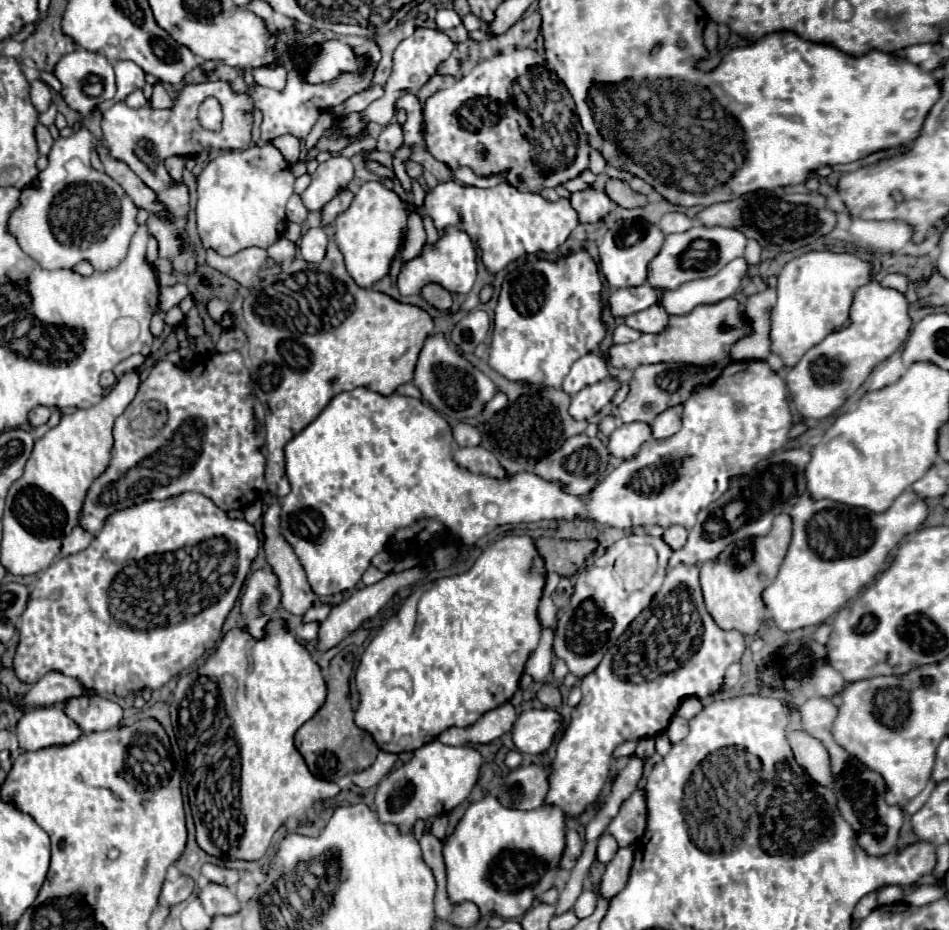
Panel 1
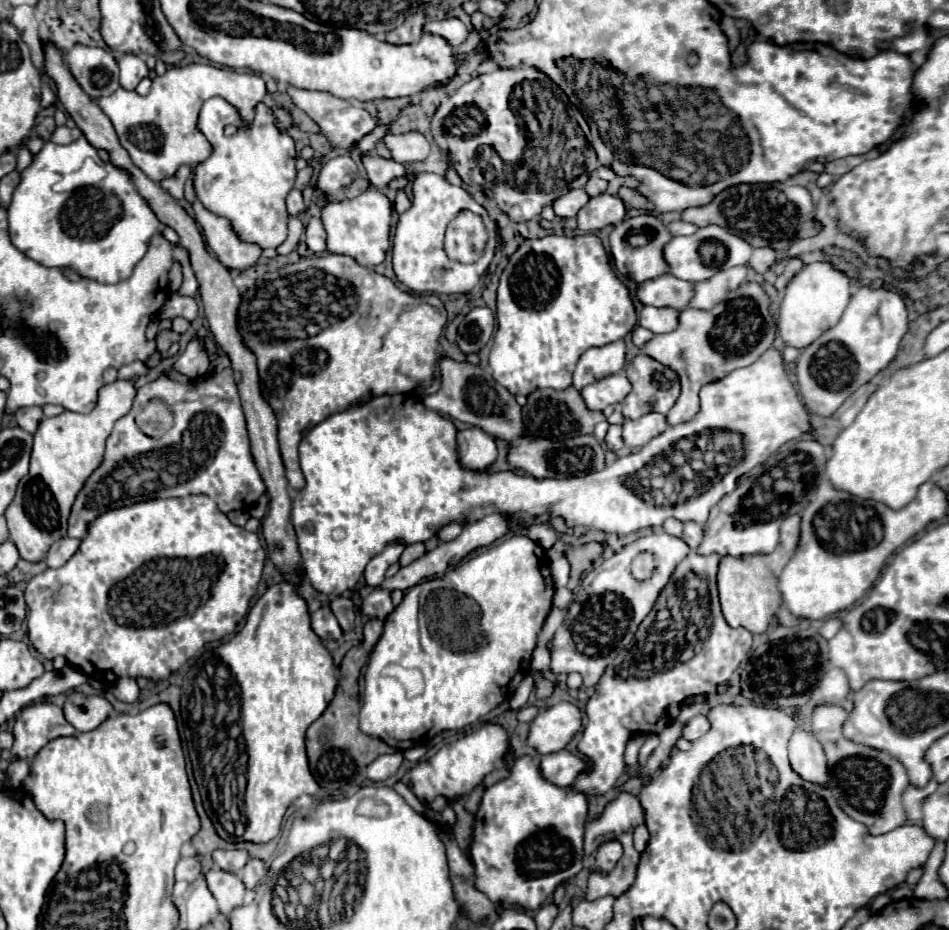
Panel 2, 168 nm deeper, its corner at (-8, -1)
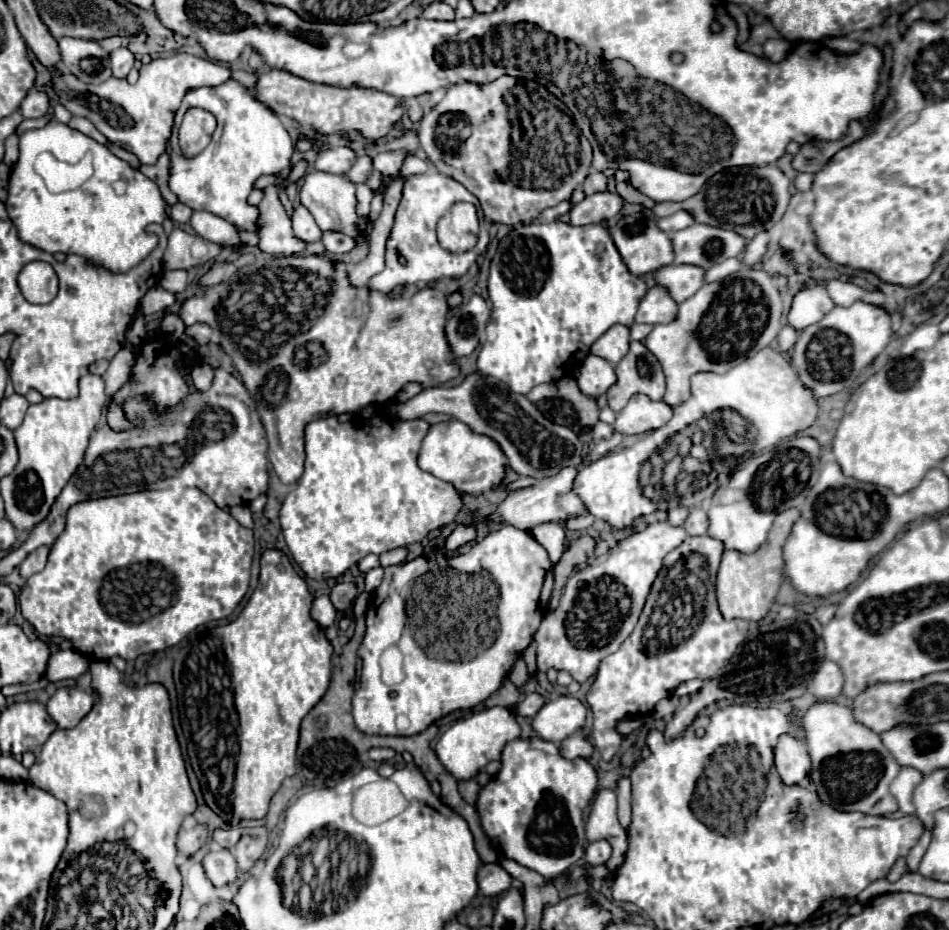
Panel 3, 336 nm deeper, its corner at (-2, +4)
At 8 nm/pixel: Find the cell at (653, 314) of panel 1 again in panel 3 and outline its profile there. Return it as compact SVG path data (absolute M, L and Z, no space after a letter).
M656 285L640 301L640 307L636 313L636 323L650 323L650 325L670 323L670 321L674 321L676 313L678 313L676 301L666 293L666 289Z

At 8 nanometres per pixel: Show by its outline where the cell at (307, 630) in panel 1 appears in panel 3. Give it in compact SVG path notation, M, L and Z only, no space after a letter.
M326 595L314 599L310 615L312 615L312 619L314 619L322 629L334 625L334 621L336 621L336 609L334 609L334 605L330 603L330 599L328 599Z

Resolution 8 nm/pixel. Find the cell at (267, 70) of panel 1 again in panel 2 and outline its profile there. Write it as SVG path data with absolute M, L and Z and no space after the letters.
M288 88L288 94L320 126L322 134L326 134L330 138L330 142L338 148L348 150L356 140L360 140L366 132L370 132L374 128L372 126L374 118L356 100L340 100L340 98L334 98L324 92L310 92L310 90L300 90L300 88Z

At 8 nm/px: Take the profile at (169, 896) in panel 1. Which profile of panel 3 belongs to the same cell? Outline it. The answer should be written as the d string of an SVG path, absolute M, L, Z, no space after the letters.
M196 825L194 829L190 831L180 831L178 833L178 841L176 841L176 847L178 847L178 853L184 855L184 857L192 857L204 843L208 841L208 829L204 825Z

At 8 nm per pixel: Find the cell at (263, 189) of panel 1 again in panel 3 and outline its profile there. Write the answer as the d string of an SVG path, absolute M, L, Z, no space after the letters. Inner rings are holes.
M230 79L226 85L218 85L218 89L194 89L194 93L186 93L174 119L170 137L170 189L178 195L178 201L190 209L206 209L234 223L236 227L258 233L260 211L256 205L248 203L248 195L258 177L280 173L284 167L288 167L292 151L294 143L278 115L268 105L258 101L242 83ZM194 107L214 113L218 119L218 129L204 151L200 151L196 157L188 157L180 149L178 129L186 111Z

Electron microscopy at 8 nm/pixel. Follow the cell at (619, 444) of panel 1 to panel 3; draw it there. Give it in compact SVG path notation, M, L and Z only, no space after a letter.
M646 395L632 397L628 405L616 415L614 429L622 435L648 433L662 427L672 417L672 407L664 401L650 401Z

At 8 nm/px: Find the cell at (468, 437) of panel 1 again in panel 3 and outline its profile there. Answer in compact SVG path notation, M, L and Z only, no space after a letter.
M450 419L430 427L430 433L422 441L418 465L424 471L436 475L438 479L452 483L460 493L480 495L502 483L506 457L498 449L498 445L494 445L494 441L474 433L466 423L458 419Z

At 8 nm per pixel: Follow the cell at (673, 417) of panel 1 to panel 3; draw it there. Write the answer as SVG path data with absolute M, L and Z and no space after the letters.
M740 269L724 281L702 285L690 299L678 305L678 317L668 325L656 325L644 345L660 361L666 375L664 403L678 407L690 397L690 377L702 371L726 373L736 363L770 345L782 329L782 299L764 271Z

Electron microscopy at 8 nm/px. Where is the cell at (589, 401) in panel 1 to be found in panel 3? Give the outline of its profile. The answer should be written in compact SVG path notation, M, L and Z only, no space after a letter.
M588 355L582 361L580 375L578 375L578 387L584 395L596 399L604 395L614 383L616 383L616 371L608 361L596 355Z

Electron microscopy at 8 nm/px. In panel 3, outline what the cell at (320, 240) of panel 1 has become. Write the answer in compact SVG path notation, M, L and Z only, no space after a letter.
M298 205L294 209L294 215L292 215L292 227L294 227L294 233L298 239L310 243L310 241L320 241L322 239L322 231L318 229L314 217L310 215L310 211L304 207L304 205Z

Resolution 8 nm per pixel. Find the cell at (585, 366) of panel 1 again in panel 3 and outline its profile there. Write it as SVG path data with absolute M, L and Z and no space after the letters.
M614 325L598 341L594 341L594 345L590 347L590 355L598 355L608 363L616 365L628 353L628 343L630 343L628 327Z

